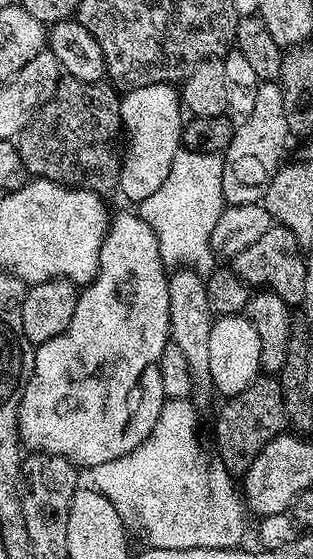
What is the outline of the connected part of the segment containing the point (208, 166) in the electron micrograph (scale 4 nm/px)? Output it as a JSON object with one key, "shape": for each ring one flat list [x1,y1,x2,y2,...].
{"shape":[[181,148,170,163,166,183,162,183,150,199,138,202,140,218,156,232,165,266,193,269,205,279,217,268,218,257,212,252,210,235,214,231,214,223,218,223,218,215,222,215,226,208,222,195,223,178,224,158,221,154,192,153]]}

